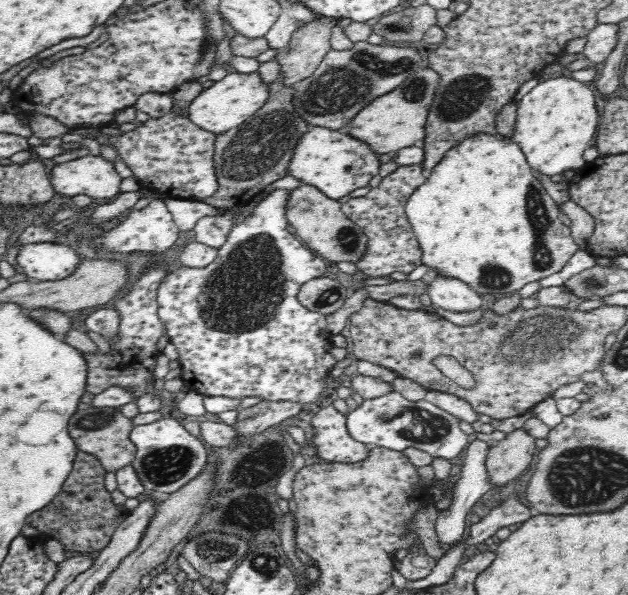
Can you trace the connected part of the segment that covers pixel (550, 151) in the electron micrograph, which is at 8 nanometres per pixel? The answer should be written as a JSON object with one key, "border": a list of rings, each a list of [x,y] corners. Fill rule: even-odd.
{"border":[[[564,76],[540,82],[518,101],[513,142],[525,154],[533,172],[548,177],[585,166],[585,150],[595,140],[600,121],[593,91],[583,82]]]}

